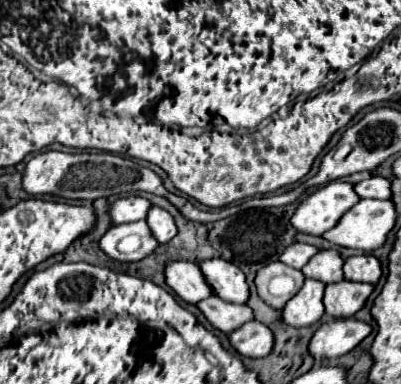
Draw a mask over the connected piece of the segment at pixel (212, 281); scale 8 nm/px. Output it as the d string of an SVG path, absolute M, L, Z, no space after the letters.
M209 259L199 263L209 287L217 297L229 303L245 303L249 299L249 287L243 271L225 259Z

